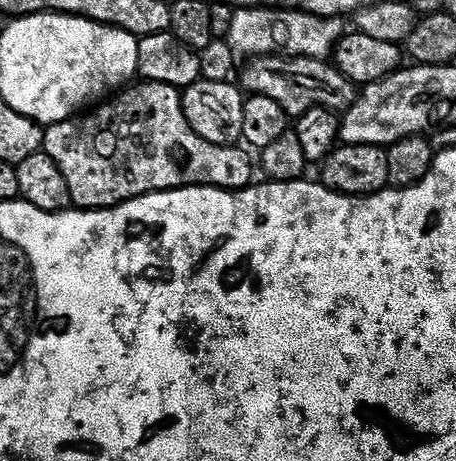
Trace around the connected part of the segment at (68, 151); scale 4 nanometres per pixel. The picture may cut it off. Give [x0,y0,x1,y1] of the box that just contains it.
[42,80,254,210]

